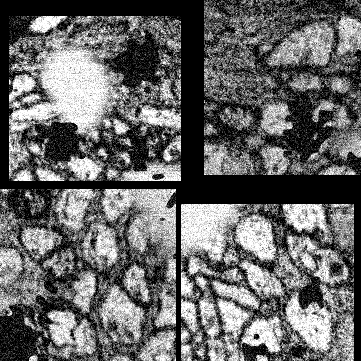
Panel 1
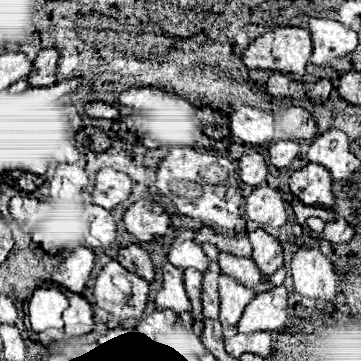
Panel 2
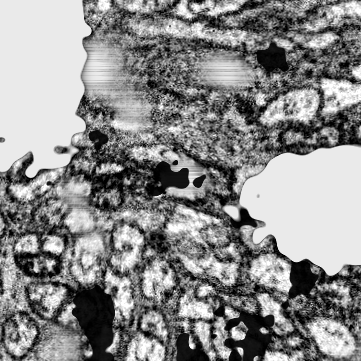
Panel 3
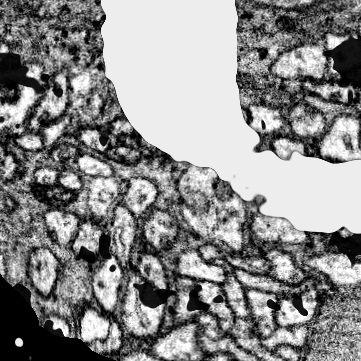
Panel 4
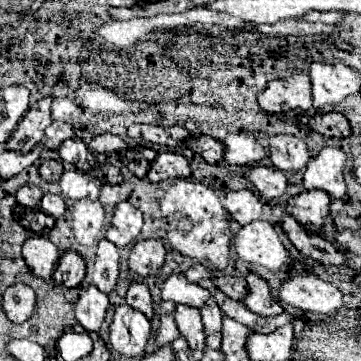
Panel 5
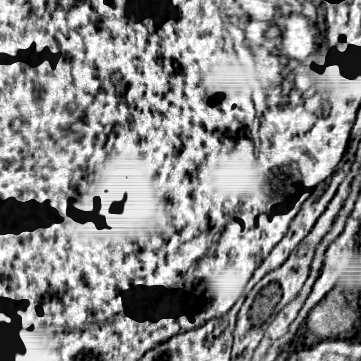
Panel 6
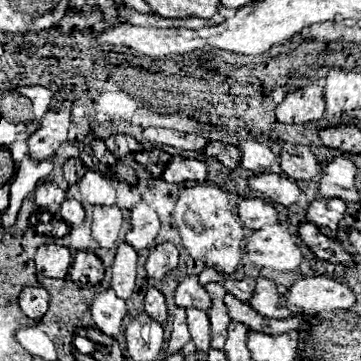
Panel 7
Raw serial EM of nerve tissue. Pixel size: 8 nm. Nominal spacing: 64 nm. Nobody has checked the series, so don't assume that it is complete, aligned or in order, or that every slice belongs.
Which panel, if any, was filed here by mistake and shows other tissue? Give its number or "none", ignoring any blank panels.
6

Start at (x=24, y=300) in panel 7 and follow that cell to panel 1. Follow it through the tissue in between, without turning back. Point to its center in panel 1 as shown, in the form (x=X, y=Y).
(x=6, y=265)

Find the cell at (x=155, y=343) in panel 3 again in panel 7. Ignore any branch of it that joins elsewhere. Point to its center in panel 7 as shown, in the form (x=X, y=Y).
(x=145, y=340)

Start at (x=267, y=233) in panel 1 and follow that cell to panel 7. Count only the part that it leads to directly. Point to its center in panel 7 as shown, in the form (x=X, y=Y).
(x=271, y=248)

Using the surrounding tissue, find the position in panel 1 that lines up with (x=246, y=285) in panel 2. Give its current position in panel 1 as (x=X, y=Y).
(x=239, y=308)

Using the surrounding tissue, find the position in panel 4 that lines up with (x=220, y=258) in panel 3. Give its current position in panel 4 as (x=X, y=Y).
(x=227, y=217)

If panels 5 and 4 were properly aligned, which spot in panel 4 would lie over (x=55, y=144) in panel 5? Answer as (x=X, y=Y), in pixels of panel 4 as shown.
(x=70, y=129)

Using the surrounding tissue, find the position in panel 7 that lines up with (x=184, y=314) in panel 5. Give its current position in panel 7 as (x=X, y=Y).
(x=198, y=317)

